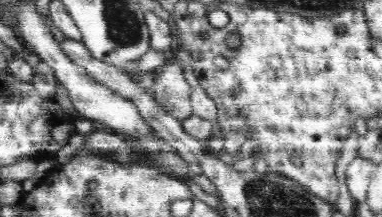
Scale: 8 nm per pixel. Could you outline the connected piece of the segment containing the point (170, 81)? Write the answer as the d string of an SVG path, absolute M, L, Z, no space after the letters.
M166 63L155 70L153 85L148 88L159 107L180 122L193 114L191 89L184 72L176 63Z

